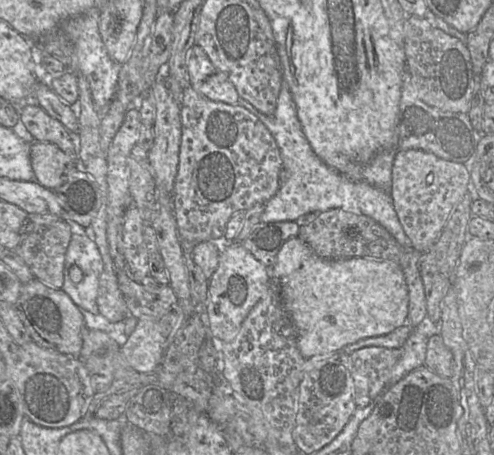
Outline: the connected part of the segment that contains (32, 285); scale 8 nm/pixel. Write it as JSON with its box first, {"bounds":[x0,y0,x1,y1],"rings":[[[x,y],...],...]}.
{"bounds":[14,278,84,358],"rings":[[[34,278],[22,285],[19,299],[14,306],[32,342],[63,355],[80,358],[84,317],[81,309],[63,290]]]}

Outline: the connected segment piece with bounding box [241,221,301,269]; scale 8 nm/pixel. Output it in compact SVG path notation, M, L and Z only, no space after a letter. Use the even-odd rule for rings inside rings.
M295 221L260 222L242 245L269 269L277 260L277 255L286 241L299 237L300 226Z

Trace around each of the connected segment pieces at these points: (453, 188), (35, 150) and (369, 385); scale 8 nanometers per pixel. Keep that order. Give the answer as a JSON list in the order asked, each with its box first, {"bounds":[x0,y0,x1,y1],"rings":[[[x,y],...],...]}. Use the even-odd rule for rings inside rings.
[{"bounds":[389,150,471,253],"rings":[[[423,150],[397,151],[392,166],[389,193],[399,222],[415,250],[423,253],[430,248],[453,209],[467,193],[470,180],[471,175],[462,163],[447,161]]]},{"bounds":[29,142,80,190],"rings":[[[31,142],[29,156],[36,182],[50,190],[59,187],[72,170],[80,167],[76,154],[64,152],[52,143]]]},{"bounds":[350,346,400,408],"rings":[[[378,346],[363,347],[350,354],[354,402],[358,408],[366,407],[380,393],[400,355],[400,349]]]}]

